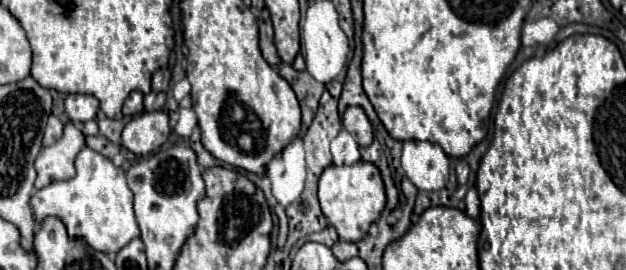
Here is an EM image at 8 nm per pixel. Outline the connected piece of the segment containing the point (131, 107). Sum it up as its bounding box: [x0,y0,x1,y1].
[123,91,143,117]

